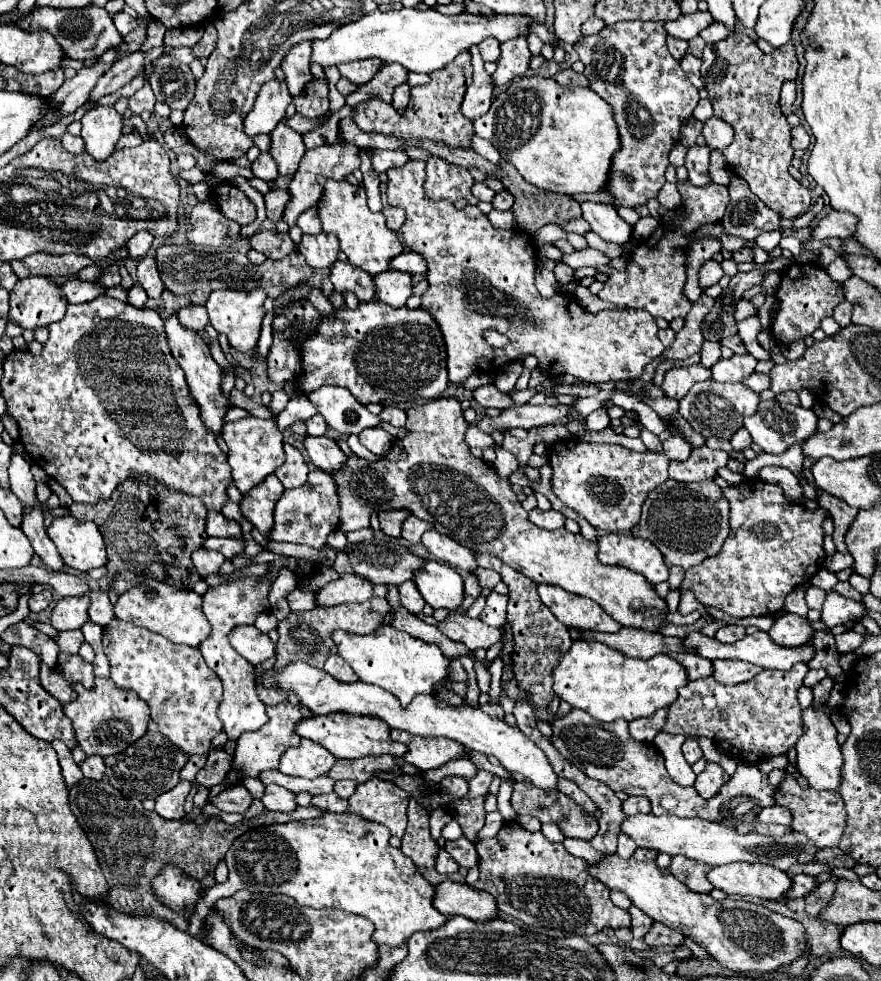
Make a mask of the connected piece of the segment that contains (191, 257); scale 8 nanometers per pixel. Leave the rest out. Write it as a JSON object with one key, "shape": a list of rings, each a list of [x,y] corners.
{"shape":[[[165,244],[157,248],[155,260],[157,260],[157,268],[159,268],[165,288],[177,296],[187,296],[191,304],[205,304],[213,290],[223,290],[223,288],[245,290],[245,292],[259,288],[259,290],[265,290],[271,300],[277,300],[279,294],[295,288],[301,282],[301,278],[311,278],[315,274],[315,270],[305,264],[305,258],[297,250],[293,250],[289,256],[281,260],[267,258],[263,264],[255,266],[239,250],[205,254],[205,252],[195,252],[189,246]]]}

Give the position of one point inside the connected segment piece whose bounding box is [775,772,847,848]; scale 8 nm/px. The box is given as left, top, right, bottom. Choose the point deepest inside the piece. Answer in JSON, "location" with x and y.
{"location":[819,814]}

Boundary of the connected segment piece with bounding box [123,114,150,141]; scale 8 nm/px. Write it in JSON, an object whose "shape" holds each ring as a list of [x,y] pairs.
{"shape":[[[133,114],[129,118],[124,118],[123,125],[124,126],[133,126],[133,127],[137,128],[137,130],[140,130],[140,134],[141,134],[141,136],[143,136],[143,141],[150,139],[150,137],[147,133],[147,127],[139,115]]]}

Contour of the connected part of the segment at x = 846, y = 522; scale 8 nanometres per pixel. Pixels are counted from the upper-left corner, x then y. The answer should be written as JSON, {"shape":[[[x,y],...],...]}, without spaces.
{"shape":[[[817,490],[817,502],[819,502],[821,508],[825,508],[831,514],[833,524],[835,524],[833,542],[835,542],[837,550],[845,554],[847,552],[847,548],[845,548],[845,532],[851,526],[851,522],[855,520],[855,516],[857,516],[859,510],[853,508],[853,506],[849,506],[849,504],[845,504],[843,500],[837,500],[835,496],[831,496],[831,494],[823,492],[823,490]]]}

